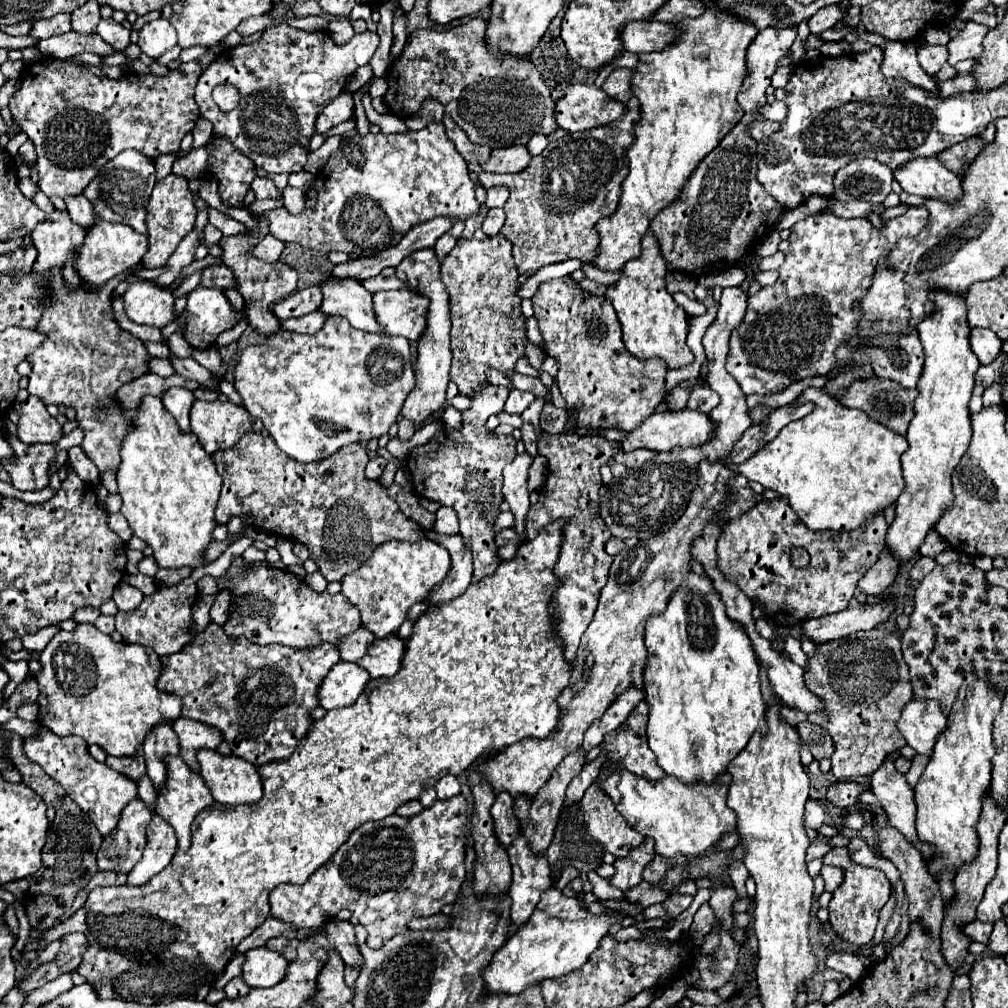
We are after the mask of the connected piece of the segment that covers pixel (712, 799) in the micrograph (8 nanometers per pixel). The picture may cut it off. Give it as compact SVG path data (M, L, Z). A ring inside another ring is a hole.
M623 770L611 774L607 782L601 784L601 788L605 788L605 792L615 802L615 808L637 832L655 840L655 852L665 858L673 858L675 854L683 854L691 860L701 858L715 850L723 834L737 828L737 814L725 802L729 790L729 782L725 780L711 784L711 788L703 788L703 784L687 788L673 776L649 782Z

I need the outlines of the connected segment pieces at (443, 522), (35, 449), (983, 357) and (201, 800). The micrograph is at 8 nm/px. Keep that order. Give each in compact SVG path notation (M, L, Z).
M441 506L437 512L435 512L435 526L433 530L437 534L447 534L447 536L453 536L459 532L459 522L457 522L457 514L455 510L447 508L447 506Z
M7 434L7 440L11 440L11 446L15 448L15 460L7 460L7 464L3 464L11 476L11 484L23 492L47 488L47 468L55 454L53 444L25 444L11 434Z
M971 328L969 342L981 364L991 364L991 360L995 360L995 356L1001 352L999 336L987 328Z
M169 756L167 758L167 764L169 764L169 778L167 778L167 788L163 788L163 792L159 792L157 796L157 814L169 822L177 834L177 840L179 840L179 850L187 850L191 846L191 822L195 820L195 816L213 806L215 800L207 788L207 784L203 782L203 778L195 772L191 772L187 768L187 764L183 764L183 760L179 756Z

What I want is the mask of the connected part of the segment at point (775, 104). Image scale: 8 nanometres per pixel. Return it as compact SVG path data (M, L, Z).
M771 98L771 100L761 108L761 114L763 114L767 120L779 120L779 122L783 122L785 116L787 116L787 106L783 104L783 100Z

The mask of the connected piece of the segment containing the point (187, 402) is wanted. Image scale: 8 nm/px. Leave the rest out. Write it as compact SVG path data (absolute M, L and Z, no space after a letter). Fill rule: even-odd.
M169 388L169 392L165 392L161 400L163 400L163 406L173 414L181 432L191 432L189 410L191 410L193 400L195 400L193 392L187 388Z

